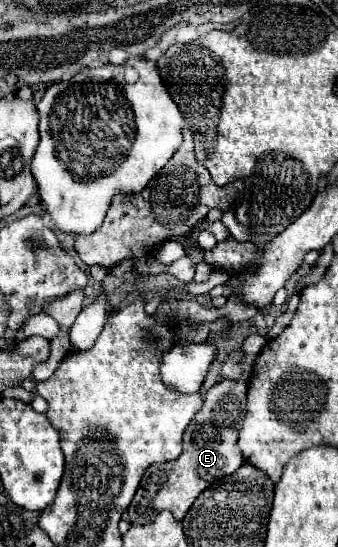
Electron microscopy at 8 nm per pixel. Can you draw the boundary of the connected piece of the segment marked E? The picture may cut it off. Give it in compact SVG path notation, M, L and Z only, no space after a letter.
M260 334L248 336L242 348L244 348L242 380L238 382L224 380L206 392L204 406L198 410L198 414L192 418L192 422L184 432L184 450L180 458L166 464L154 464L146 470L138 486L138 492L134 494L134 500L128 506L130 522L134 524L148 522L162 510L170 510L176 520L182 520L188 508L198 498L198 494L202 494L208 486L212 486L212 482L218 482L220 478L232 474L236 468L244 464L244 456L240 454L236 438L242 420L246 416L246 374L252 370L256 356L264 348L264 336Z

